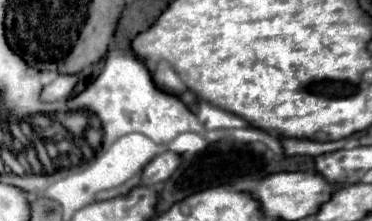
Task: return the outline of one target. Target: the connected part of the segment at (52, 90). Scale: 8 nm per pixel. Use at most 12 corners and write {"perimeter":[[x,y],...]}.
{"perimeter":[[61,74],[43,88],[45,102],[67,100],[79,74]]}

